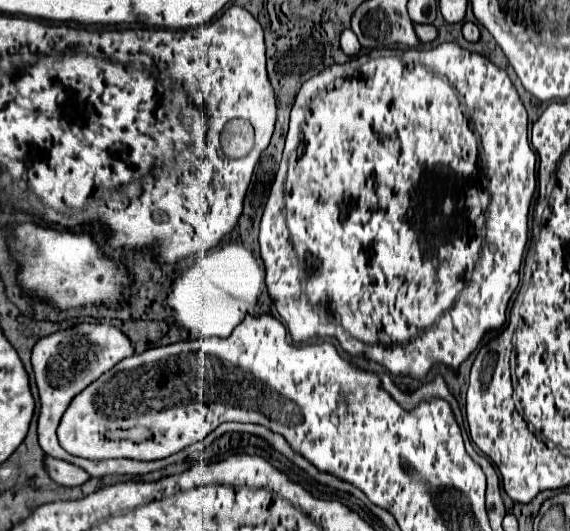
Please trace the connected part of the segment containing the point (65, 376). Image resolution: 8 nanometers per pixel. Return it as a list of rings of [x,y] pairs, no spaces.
[[[80,324],[70,330],[62,330],[56,334],[50,334],[32,350],[32,368],[34,368],[34,380],[40,394],[40,418],[38,418],[38,442],[40,448],[52,456],[66,460],[70,464],[82,466],[90,476],[106,476],[106,474],[146,474],[152,470],[158,470],[164,466],[164,460],[144,462],[144,460],[82,460],[78,456],[70,456],[60,444],[56,434],[58,420],[62,418],[64,410],[68,408],[70,400],[82,392],[90,382],[94,382],[100,374],[110,370],[120,360],[134,354],[132,342],[114,326],[108,324]]]

